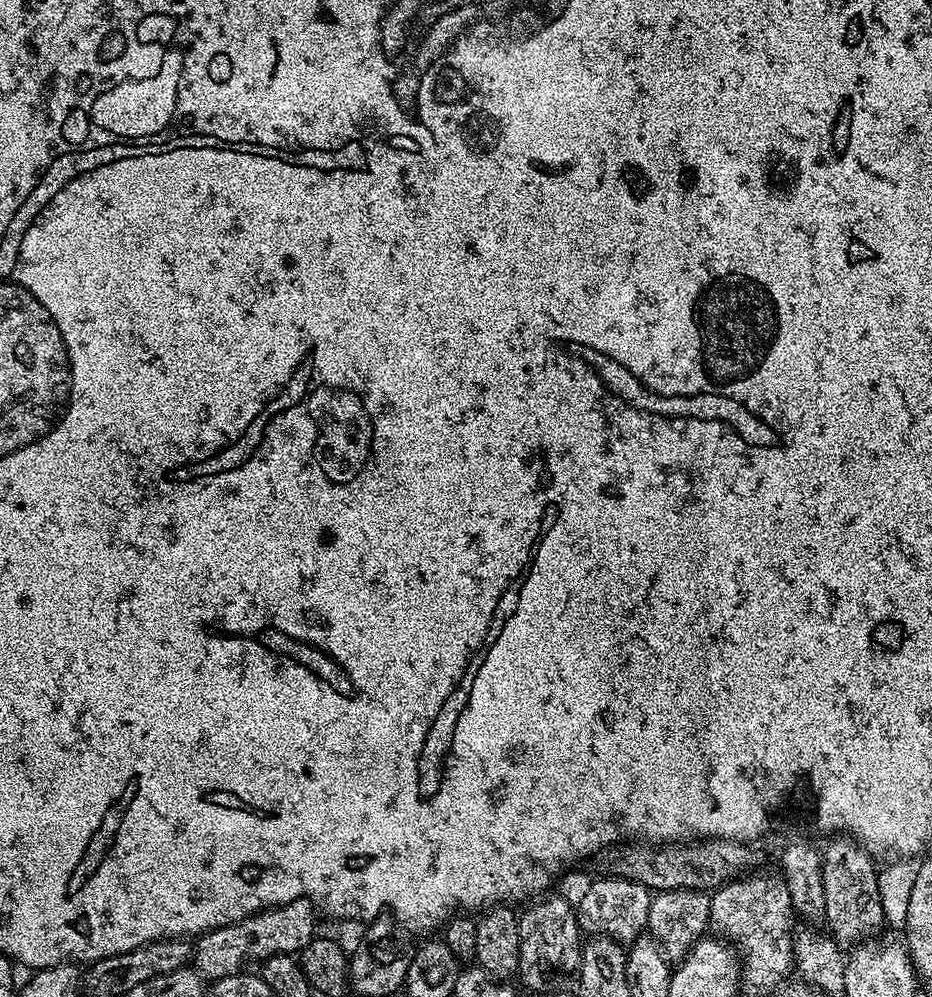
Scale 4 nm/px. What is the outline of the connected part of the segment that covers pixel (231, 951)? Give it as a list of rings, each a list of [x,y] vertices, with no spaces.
[[[295,900],[278,908],[268,908],[264,912],[256,912],[252,916],[247,916],[245,920],[234,922],[230,926],[215,928],[213,932],[203,933],[195,941],[192,950],[191,963],[197,972],[207,981],[221,980],[230,978],[234,974],[245,971],[247,960],[257,960],[263,962],[272,956],[290,956],[299,953],[301,948],[305,948],[317,935],[316,916],[318,912],[309,901]]]

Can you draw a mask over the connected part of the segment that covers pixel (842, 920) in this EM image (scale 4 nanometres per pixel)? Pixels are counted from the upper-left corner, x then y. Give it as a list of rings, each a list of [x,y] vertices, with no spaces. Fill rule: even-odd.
[[[832,838],[829,840],[832,841],[822,848],[821,862],[822,886],[825,887],[826,898],[824,920],[829,928],[827,928],[827,931],[832,939],[841,946],[851,945],[853,942],[871,940],[879,933],[876,932],[879,928],[883,929],[885,927],[882,902],[878,898],[877,861],[869,856],[867,850],[861,844],[856,843],[851,838]]]

